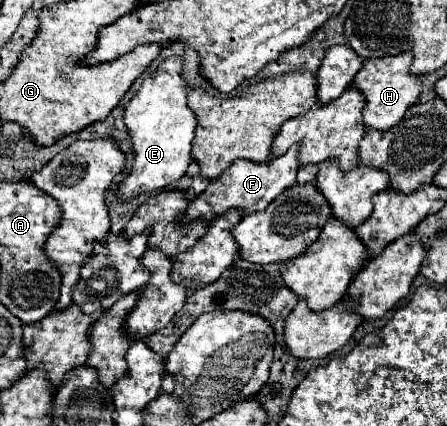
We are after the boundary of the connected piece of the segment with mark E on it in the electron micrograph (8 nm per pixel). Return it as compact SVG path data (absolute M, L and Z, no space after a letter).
M178 56L166 58L150 76L146 76L124 108L124 124L130 134L134 166L118 184L120 198L136 198L146 192L160 192L172 182L180 180L190 166L192 138L196 130L196 116L186 106L186 84L180 76L182 62Z

